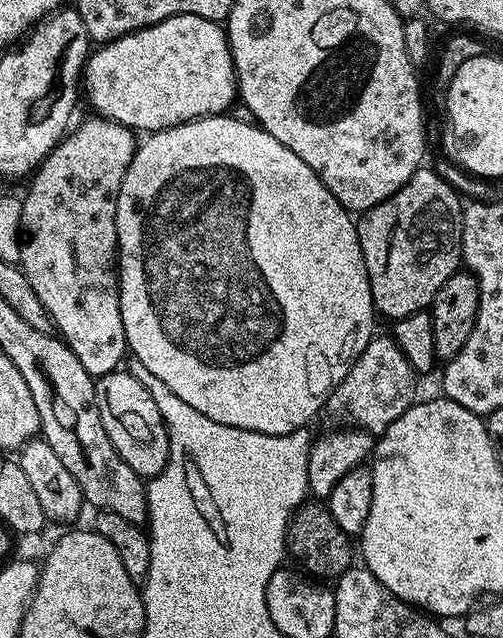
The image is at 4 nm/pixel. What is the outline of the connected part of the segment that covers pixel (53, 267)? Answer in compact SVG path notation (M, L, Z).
M90 117L79 127L76 125L52 148L34 171L35 179L27 194L22 195L19 262L29 284L33 284L33 292L41 296L41 304L45 304L55 322L58 337L66 342L77 360L81 360L81 368L85 368L85 372L102 376L116 373L129 350L119 303L117 200L125 172L137 149L137 134L120 122Z

